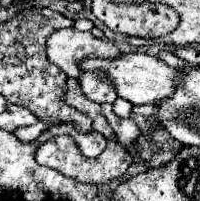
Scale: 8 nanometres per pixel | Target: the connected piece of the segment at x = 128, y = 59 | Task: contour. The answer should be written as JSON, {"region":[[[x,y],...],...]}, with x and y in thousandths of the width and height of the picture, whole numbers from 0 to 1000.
{"region":[[[615,264],[575,294],[435,294],[405,323],[415,353],[515,353],[535,363],[535,393],[575,423],[595,483],[645,493],[665,522],[715,522],[715,512],[795,512],[795,502],[835,502],[885,423],[915,403],[915,363],[895,343],[845,333],[835,313],[815,313],[795,284],[765,274],[725,274],[725,264]]]}

